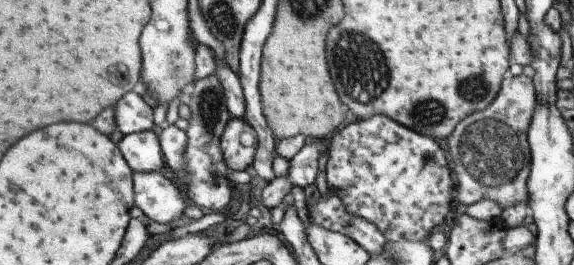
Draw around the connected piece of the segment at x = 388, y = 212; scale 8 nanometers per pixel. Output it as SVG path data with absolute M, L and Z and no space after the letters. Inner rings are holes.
M370 116L366 119L358 119L357 121L346 125L339 129L337 134L331 136L329 144L326 148L327 161L325 164L325 182L326 187L331 193L339 197L343 208L348 211L350 215L362 218L371 224L374 224L379 232L385 237L387 244L396 243L397 241L423 241L431 231L437 228L443 228L444 222L452 213L451 203L453 202L453 183L449 170L447 169L447 162L445 161L445 154L441 148L435 143L431 137L419 134L412 131L410 128L404 127L402 124L396 123L394 120L389 120L385 116Z

